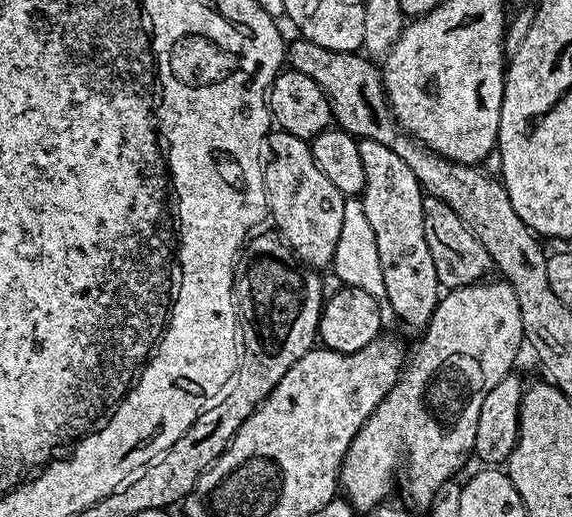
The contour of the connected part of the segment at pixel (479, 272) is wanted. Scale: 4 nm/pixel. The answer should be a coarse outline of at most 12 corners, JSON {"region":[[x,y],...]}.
{"region":[[423,196],[424,239],[439,286],[479,284],[484,243],[448,203]]}

